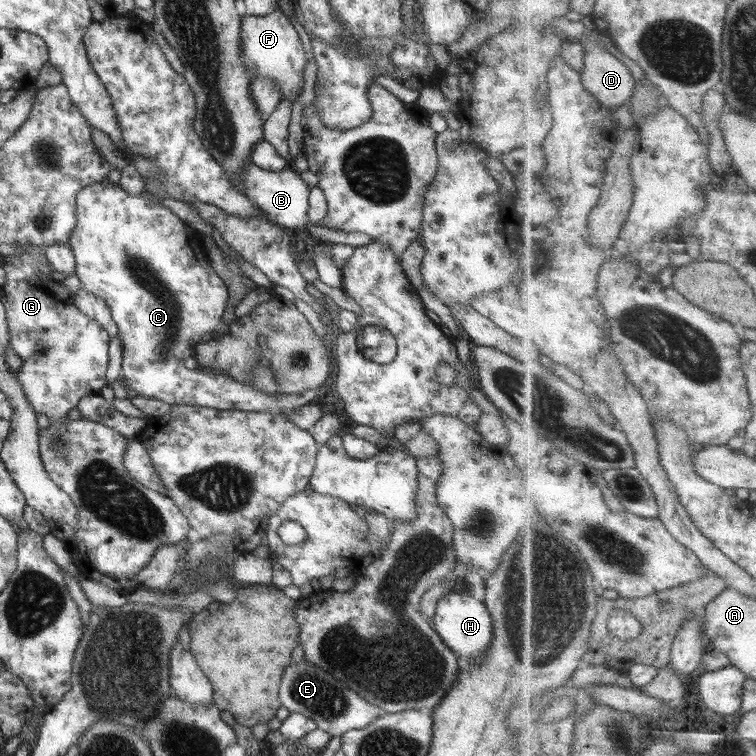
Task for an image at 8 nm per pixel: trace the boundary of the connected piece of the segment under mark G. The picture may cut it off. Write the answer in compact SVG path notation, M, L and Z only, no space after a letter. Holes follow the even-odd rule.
M24 243L20 245L22 248L22 252L18 252L16 256L5 256L1 260L2 266L4 266L4 270L6 272L7 280L6 283L1 287L5 306L5 316L8 324L8 330L10 330L10 346L13 348L13 351L20 357L22 360L22 365L20 365L20 369L15 372L16 380L20 382L20 386L22 386L22 390L24 390L24 396L26 396L26 400L28 400L29 404L32 404L32 408L38 412L38 414L46 414L50 421L50 426L55 423L64 423L68 421L68 412L72 410L72 408L76 408L78 403L84 396L98 396L101 394L100 389L104 388L108 384L106 382L106 372L108 368L108 348L109 348L109 340L110 335L108 335L108 331L100 328L100 324L96 323L94 319L90 319L88 315L82 313L76 305L74 305L74 301L72 301L73 296L65 289L63 284L61 284L62 278L60 278L56 272L53 272L52 265L46 259L46 255L44 254L44 249L42 246L34 245L32 243ZM60 282L60 294L62 296L56 297L52 293L52 287L50 287L50 283Z

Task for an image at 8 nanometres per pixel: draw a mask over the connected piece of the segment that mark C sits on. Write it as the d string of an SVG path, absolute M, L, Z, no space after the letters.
M106 179L90 184L76 194L77 226L72 231L69 243L76 259L75 274L82 288L93 296L106 301L112 319L118 327L118 337L122 339L122 374L130 389L140 396L156 398L171 405L187 407L216 408L216 410L242 410L244 412L286 411L292 413L296 404L313 402L314 392L289 395L264 394L252 385L240 381L222 372L210 373L206 370L190 370L184 363L192 362L195 352L194 342L204 343L204 334L226 328L222 315L226 310L229 292L226 284L212 269L206 253L201 246L201 233L193 230L184 220L180 220L171 210L154 201L148 192L139 196L130 196L120 184Z

